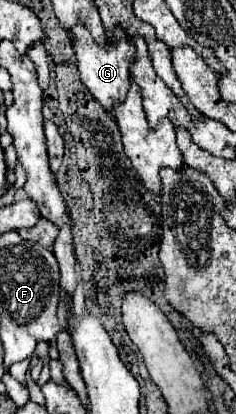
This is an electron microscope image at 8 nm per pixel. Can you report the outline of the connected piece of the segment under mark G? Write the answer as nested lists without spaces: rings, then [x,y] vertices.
[[[76,24],[70,30],[70,34],[72,34],[74,52],[76,52],[76,58],[78,58],[80,80],[90,90],[90,94],[106,110],[110,110],[112,102],[126,98],[126,94],[130,90],[130,64],[132,64],[130,60],[134,60],[134,44],[130,40],[126,40],[126,36],[118,36],[118,40],[108,38],[106,48],[98,48],[98,44],[94,42],[94,38],[90,36],[90,32],[86,30],[84,24]]]

